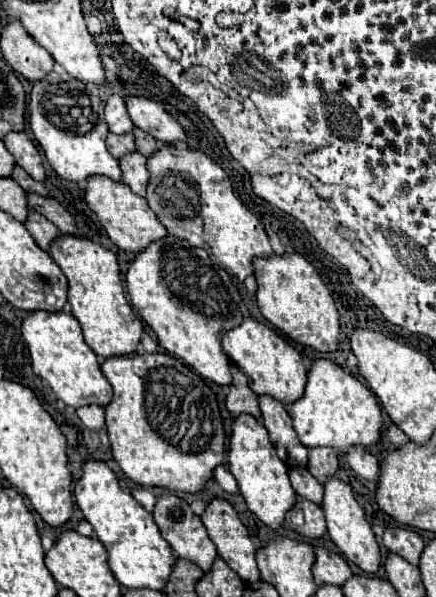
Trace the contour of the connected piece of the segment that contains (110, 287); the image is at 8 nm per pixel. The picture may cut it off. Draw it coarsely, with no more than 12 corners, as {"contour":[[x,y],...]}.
{"contour":[[67,235],[51,257],[69,281],[85,343],[137,353],[145,327],[117,257]]}

